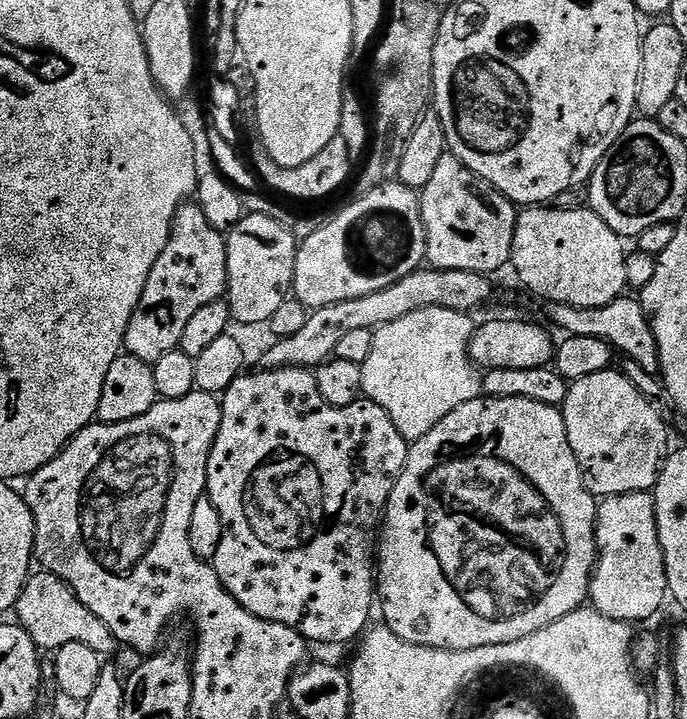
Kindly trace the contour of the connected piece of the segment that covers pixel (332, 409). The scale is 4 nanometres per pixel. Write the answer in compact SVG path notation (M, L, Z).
M269 368L259 371L240 375L233 382L230 394L222 400L224 417L222 426L218 426L218 438L210 450L206 489L207 499L214 502L218 518L222 518L222 542L218 542L218 554L210 563L216 569L224 589L242 607L250 610L254 618L290 626L290 630L313 645L348 644L352 639L355 641L370 624L368 619L372 616L372 600L374 604L378 592L378 529L390 494L408 461L410 444L402 438L402 434L398 434L398 426L390 422L390 414L386 414L386 410L372 400L361 398L350 406L330 406L318 390L315 375L307 368Z

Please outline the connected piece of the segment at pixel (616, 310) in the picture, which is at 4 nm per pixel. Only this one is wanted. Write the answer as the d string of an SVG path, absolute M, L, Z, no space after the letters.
M625 294L619 300L597 308L579 308L569 304L552 304L552 320L561 328L561 333L582 338L602 338L617 353L621 352L624 360L633 360L646 370L646 374L657 375L660 370L658 358L658 342L654 338L654 330L650 326L648 316L644 313L639 299Z

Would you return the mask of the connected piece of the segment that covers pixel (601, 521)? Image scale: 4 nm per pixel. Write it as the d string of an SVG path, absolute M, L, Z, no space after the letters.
M635 492L606 496L596 509L596 569L592 572L590 604L606 618L636 626L639 620L648 620L669 599L666 566L658 538L656 497L652 492Z

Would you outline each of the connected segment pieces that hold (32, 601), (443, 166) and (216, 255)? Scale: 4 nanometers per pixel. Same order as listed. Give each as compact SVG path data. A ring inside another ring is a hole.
M40 570L29 575L16 603L14 616L40 650L55 650L70 646L70 642L78 642L82 646L90 646L90 650L94 650L101 658L108 658L118 648L114 634L108 629L106 622L102 622L102 618L98 618L94 610L86 610L74 590L70 590L70 586L52 572Z
M445 154L438 161L438 167L430 182L419 189L422 222L426 230L426 260L431 267L442 270L466 270L493 274L512 259L514 230L516 229L517 205L507 200L500 191L482 178L474 175L466 165L454 155Z
M185 202L174 214L174 222L170 230L170 238L166 242L166 250L158 254L158 262L154 262L154 270L150 270L150 278L146 278L146 290L142 290L140 305L130 318L130 326L124 335L124 346L127 355L138 358L142 362L154 365L162 354L170 354L180 347L182 330L186 330L190 318L194 318L197 310L202 310L206 302L221 299L228 291L228 241L225 233L220 232L202 214L200 205Z

